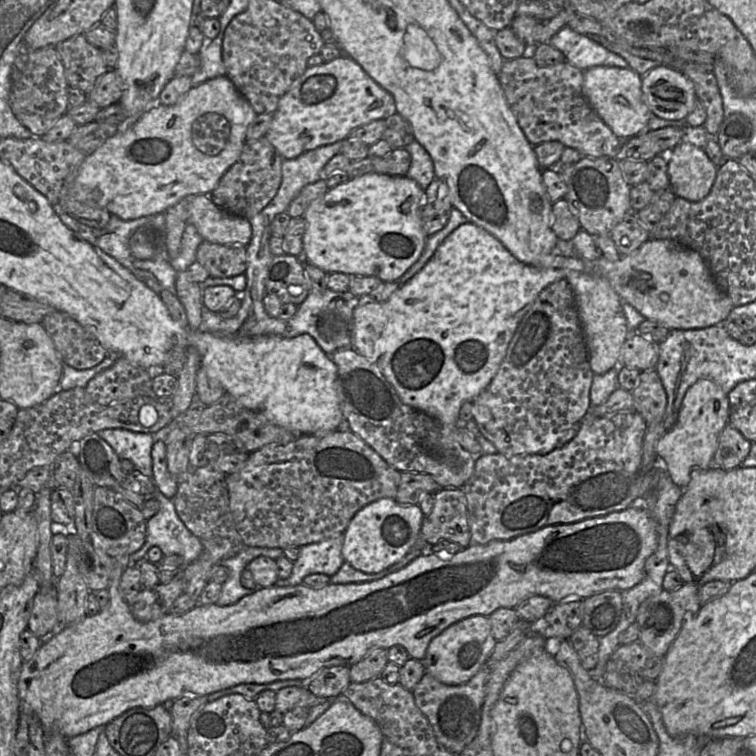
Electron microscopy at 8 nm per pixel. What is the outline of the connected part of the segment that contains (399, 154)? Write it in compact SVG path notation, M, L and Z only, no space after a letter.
M405 148L393 149L383 157L368 156L362 160L352 161L349 173L355 178L368 173L391 176L405 176L411 166L411 155Z

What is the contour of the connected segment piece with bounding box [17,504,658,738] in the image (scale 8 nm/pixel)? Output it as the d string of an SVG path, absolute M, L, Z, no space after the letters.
M636 504L605 516L587 518L569 524L549 525L510 540L494 540L487 544L470 544L455 555L435 554L426 551L402 569L375 581L348 584L329 583L323 588L311 588L303 583L290 587L271 586L258 588L252 594L246 595L232 605L198 604L184 614L174 615L167 613L157 620L146 623L139 622L133 617L129 603L124 600L120 592L121 576L128 566L127 558L115 558L115 565L110 574L107 587L109 591L108 605L94 616L85 616L77 623L59 627L51 636L42 640L40 647L30 660L23 662L17 683L20 714L33 714L41 723L45 731L45 737L48 733L58 733L65 738L72 738L98 726L107 725L126 711L137 707L152 708L161 704L168 705L169 702L182 697L208 696L214 692L240 684L269 684L290 679L308 681L322 668L332 666L350 667L375 648L389 649L392 646L400 645L407 650L411 658L422 661L426 655L428 645L434 637L441 634L452 624L467 617L473 615L489 617L495 610L499 608L515 608L521 601L533 595L544 596L553 603L559 603L567 599L583 600L608 590L624 591L630 589L644 579L645 562L655 552L657 544L658 533L655 520L643 505Z

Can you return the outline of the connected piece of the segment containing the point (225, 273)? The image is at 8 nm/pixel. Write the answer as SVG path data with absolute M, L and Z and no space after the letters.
M203 241L196 253L199 262L213 278L229 278L246 272L246 246Z

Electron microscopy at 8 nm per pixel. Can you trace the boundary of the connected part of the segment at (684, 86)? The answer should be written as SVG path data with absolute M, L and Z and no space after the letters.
M659 66L642 76L644 102L652 115L684 121L697 99L693 81L669 66Z

